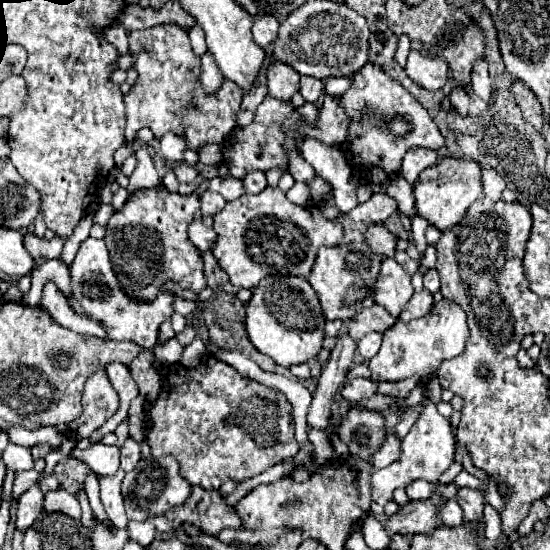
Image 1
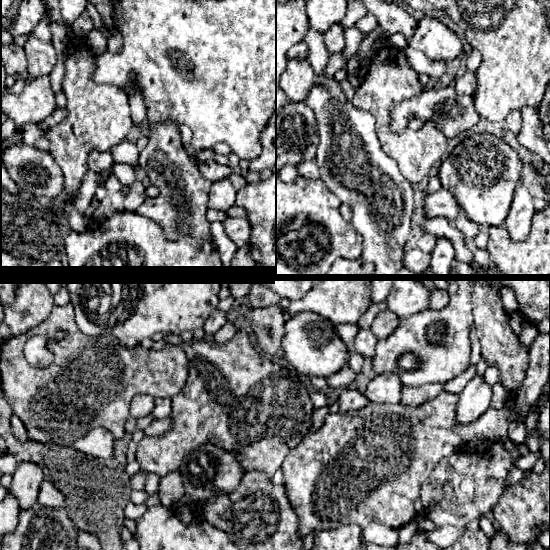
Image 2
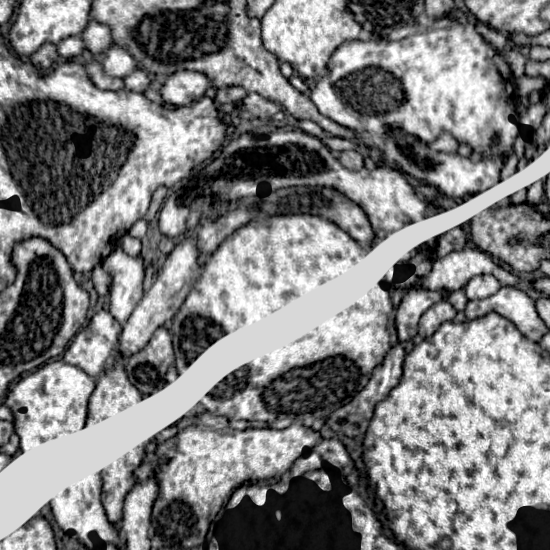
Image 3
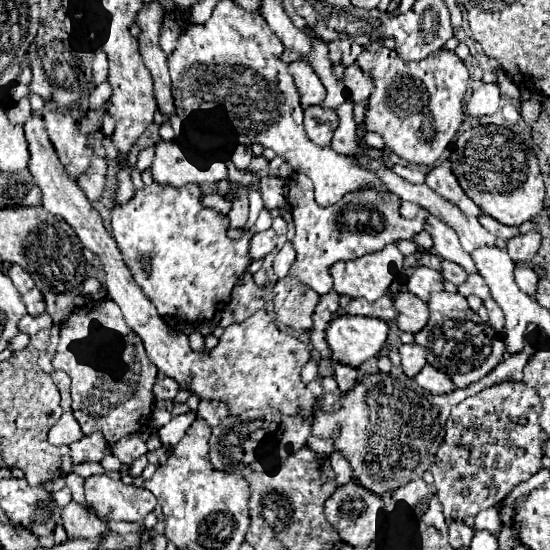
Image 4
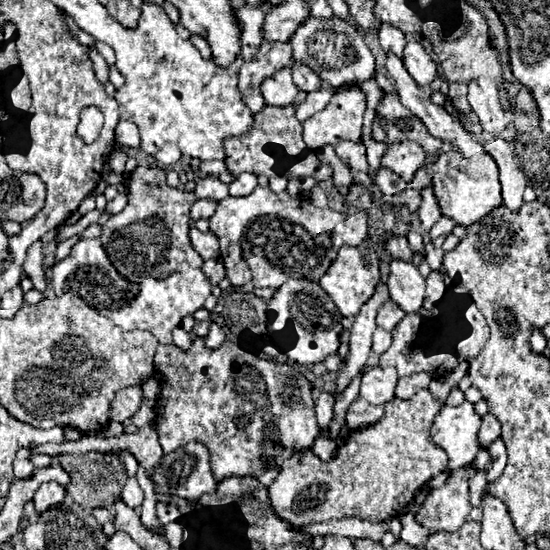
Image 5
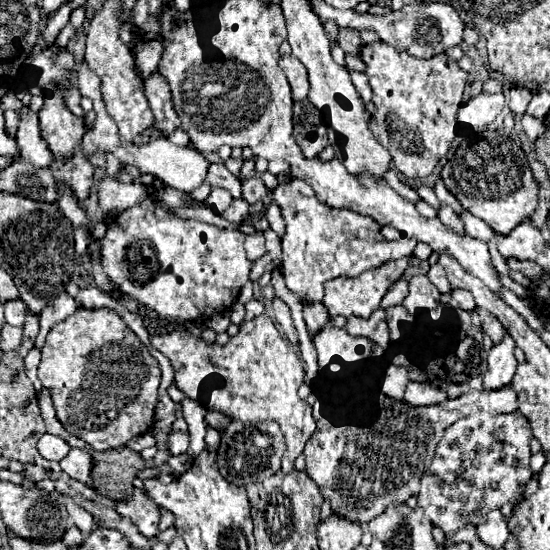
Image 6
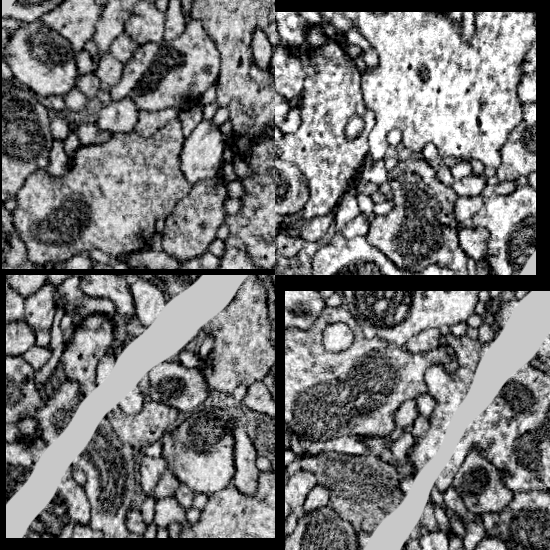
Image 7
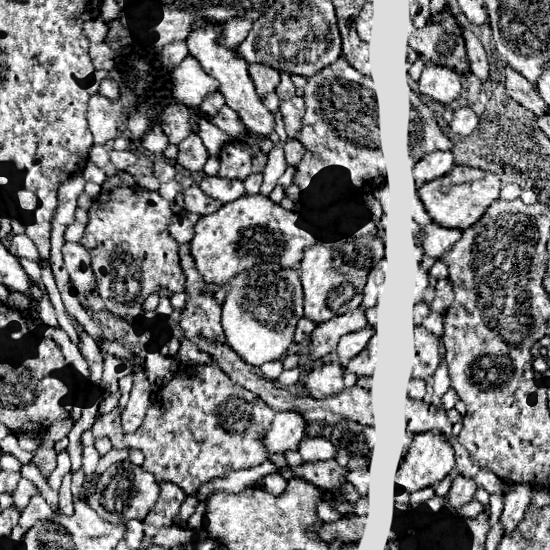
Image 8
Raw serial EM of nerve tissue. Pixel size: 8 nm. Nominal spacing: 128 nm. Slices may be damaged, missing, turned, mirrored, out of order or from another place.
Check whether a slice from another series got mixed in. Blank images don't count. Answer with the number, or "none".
3

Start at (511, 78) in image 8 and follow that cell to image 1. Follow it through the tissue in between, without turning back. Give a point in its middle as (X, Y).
(532, 109)

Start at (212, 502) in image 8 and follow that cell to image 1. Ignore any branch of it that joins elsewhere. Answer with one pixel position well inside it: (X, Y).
(323, 508)

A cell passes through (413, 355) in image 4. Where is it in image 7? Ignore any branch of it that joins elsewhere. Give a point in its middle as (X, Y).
(119, 118)

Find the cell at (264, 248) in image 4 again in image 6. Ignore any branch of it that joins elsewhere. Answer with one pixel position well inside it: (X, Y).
(255, 246)

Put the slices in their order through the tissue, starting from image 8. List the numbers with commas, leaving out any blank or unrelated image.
8, 1, 5, 7, 2, 6, 4

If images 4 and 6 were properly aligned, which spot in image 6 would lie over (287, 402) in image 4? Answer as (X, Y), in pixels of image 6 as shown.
(292, 412)

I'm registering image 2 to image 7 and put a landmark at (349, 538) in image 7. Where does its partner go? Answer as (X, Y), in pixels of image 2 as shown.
(79, 542)

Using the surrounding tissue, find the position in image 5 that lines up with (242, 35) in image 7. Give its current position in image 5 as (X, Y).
(510, 300)

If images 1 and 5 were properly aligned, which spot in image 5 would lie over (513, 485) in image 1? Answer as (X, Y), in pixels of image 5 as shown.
(523, 481)

